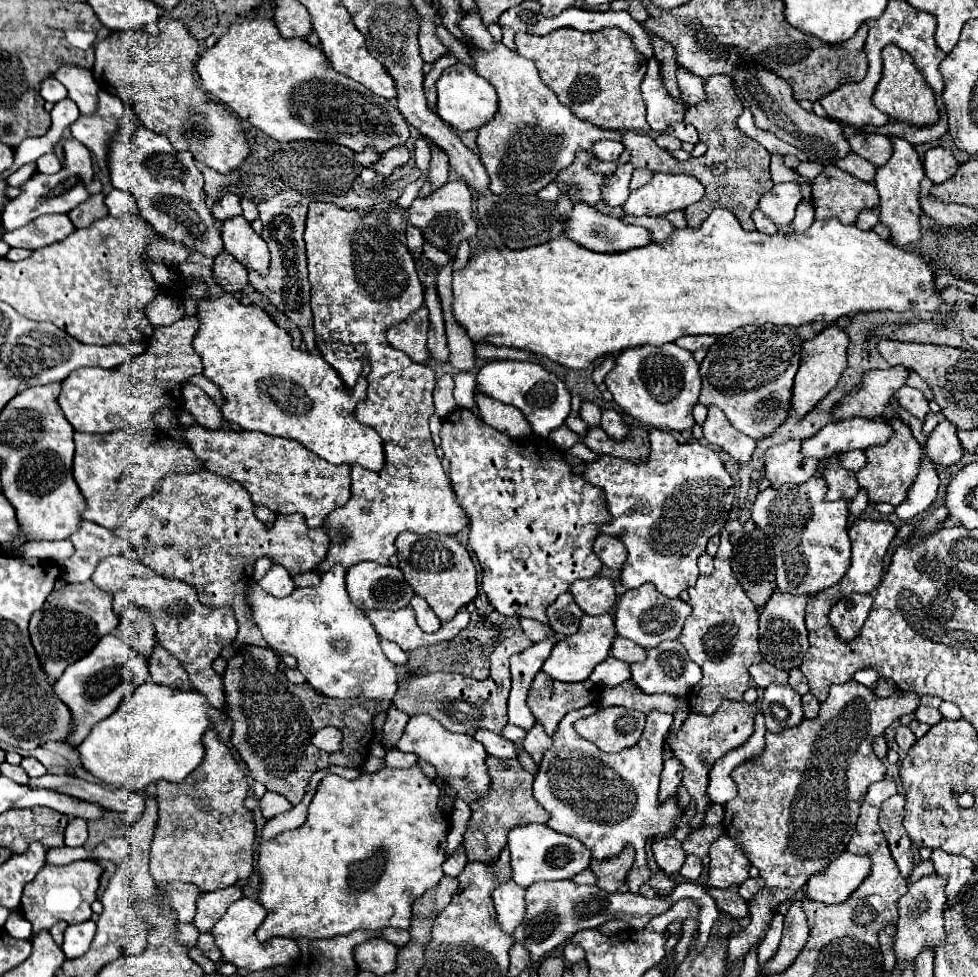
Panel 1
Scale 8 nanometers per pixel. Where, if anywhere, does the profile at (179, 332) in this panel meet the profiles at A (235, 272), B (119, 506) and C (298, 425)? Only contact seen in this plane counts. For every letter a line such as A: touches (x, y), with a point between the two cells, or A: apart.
A: apart
B: touches (115, 430)
C: touches (193, 344)

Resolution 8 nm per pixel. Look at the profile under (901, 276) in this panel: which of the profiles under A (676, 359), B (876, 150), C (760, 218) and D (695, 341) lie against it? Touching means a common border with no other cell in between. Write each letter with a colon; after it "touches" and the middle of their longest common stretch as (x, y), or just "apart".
A: touches (646, 344)
B: apart
C: touches (766, 233)
D: touches (695, 334)

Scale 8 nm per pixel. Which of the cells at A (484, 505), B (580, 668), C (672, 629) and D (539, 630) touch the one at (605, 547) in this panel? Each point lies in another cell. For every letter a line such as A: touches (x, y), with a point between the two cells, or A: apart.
A: touches (594, 552)
B: apart
C: apart
D: apart

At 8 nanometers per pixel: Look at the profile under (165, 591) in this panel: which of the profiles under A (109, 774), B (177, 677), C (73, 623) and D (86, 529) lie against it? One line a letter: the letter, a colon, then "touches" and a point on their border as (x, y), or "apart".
A: touches (208, 701)
B: touches (179, 661)
C: touches (100, 587)
D: touches (105, 558)

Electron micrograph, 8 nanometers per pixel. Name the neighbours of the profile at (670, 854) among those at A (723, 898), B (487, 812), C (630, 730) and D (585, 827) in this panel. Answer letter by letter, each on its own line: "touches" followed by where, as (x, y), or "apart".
A: apart
B: apart
C: apart
D: touches (664, 872)

